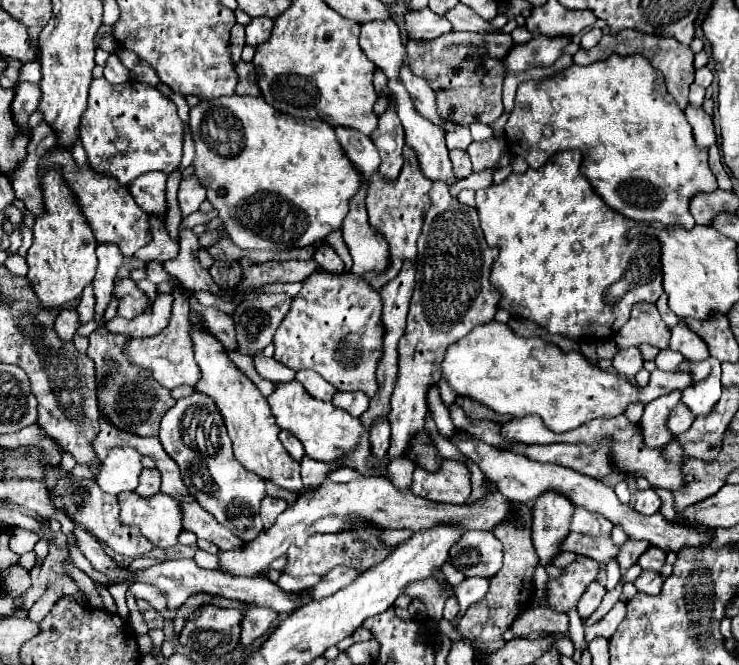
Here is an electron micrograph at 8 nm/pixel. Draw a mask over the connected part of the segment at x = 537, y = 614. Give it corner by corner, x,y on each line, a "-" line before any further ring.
543,606
527,608
523,614
517,616
511,630
517,636
525,636
529,632
567,632
569,616

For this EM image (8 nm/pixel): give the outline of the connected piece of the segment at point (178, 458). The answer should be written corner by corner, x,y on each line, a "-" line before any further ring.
201,392
179,398
161,420
159,440
165,452
179,464
185,486
189,486
189,492
203,510
213,514
223,526
229,526
229,530
233,530
241,540
253,540
263,530
259,506
267,496
265,482
233,458
231,438
227,436
223,416
213,398

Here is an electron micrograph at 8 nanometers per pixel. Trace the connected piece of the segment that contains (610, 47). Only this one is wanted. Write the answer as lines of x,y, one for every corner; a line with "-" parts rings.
623,30
619,36
611,36
605,34
601,38
601,42
597,46
593,46
591,50
579,50
573,60
575,64
595,64
601,60
607,60
611,54
641,54
645,56
659,72
663,72
665,76
665,84
667,84
667,92
677,100
677,104
685,110
685,106
689,104
687,94
689,94
689,86
695,80
695,68
693,68
693,52
689,46
677,42
675,38
657,38
651,34
641,34
637,30

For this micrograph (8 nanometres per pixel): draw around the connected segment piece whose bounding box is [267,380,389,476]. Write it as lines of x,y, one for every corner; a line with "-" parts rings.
293,380
287,384
277,384
277,390
267,398
273,416
277,418
277,426
281,430
289,430
295,434
303,446
309,458
317,462
339,462
343,460
343,466
349,466
363,476
389,476
387,466
389,466
389,456
381,458
379,462
369,462
371,458
371,444
369,444
369,430
361,424
359,418
349,416
345,410
335,408
333,404
321,402
309,394
305,394
305,388

